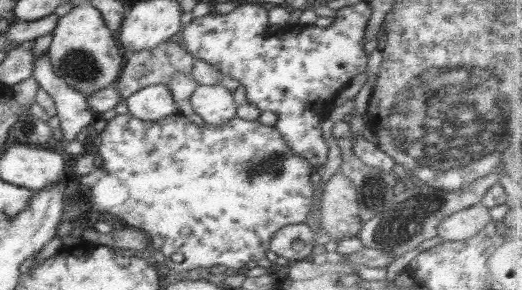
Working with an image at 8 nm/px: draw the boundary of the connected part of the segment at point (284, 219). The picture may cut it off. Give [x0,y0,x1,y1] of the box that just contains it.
[79,112,315,271]

